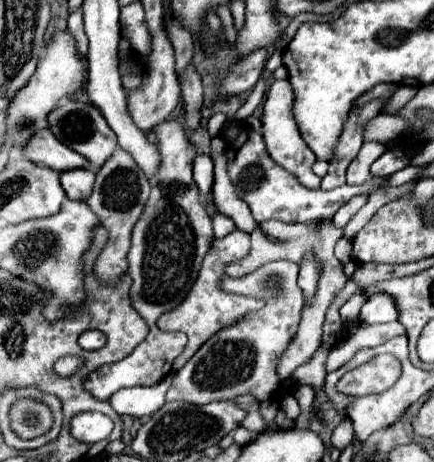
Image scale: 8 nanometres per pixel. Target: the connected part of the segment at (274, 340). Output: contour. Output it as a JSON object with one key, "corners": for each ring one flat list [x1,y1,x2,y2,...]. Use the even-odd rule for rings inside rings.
{"corners":[[277,261,257,269,251,275,241,279,223,277,221,287,225,291,247,291,251,293,269,293,267,305,257,313,251,313,237,321,231,327,221,329,213,335,189,361,187,365,173,375,173,383,167,391,167,401,187,401,193,405,205,405,221,399,235,399,241,393,227,391,243,391,243,395,253,395,259,401,271,399,273,391,277,391,281,379,277,377,277,363,289,341,297,333,297,325,301,319,303,307,303,291,297,285,299,265,293,261],[271,275,279,277,279,295,273,295,267,287]]}

